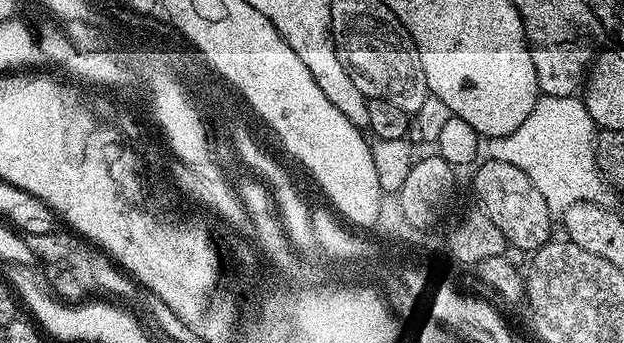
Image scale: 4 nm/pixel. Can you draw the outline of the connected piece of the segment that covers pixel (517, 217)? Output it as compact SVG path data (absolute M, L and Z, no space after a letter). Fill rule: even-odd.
M487 157L485 161L473 171L475 172L474 194L478 197L477 209L486 214L488 220L492 220L496 228L500 228L500 232L504 232L507 243L513 249L515 246L516 249L527 252L539 250L552 238L550 234L552 215L548 208L548 200L540 196L536 184L532 184L532 180L528 180L528 175L520 172L516 164L508 164L504 160L496 160L492 157Z

